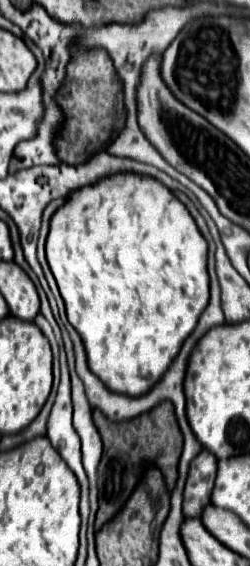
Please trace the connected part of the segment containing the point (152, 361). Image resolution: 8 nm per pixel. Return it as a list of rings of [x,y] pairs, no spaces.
[[[117,174],[107,180],[99,180],[91,188],[81,188],[81,190],[73,192],[69,196],[69,200],[65,202],[65,206],[61,206],[51,218],[51,230],[47,236],[47,262],[51,266],[55,280],[57,280],[61,298],[65,302],[67,320],[79,332],[79,336],[85,344],[89,368],[93,368],[93,374],[103,384],[109,384],[109,388],[113,388],[115,392],[129,392],[129,396],[139,396],[141,392],[149,392],[149,388],[153,388],[153,384],[157,384],[157,380],[161,380],[161,376],[165,376],[165,368],[169,368],[169,364],[173,364],[173,360],[177,358],[177,352],[181,350],[181,344],[195,330],[203,310],[209,304],[207,242],[205,242],[203,234],[199,232],[189,210],[165,186],[161,186],[153,178],[135,176],[135,174]]]

